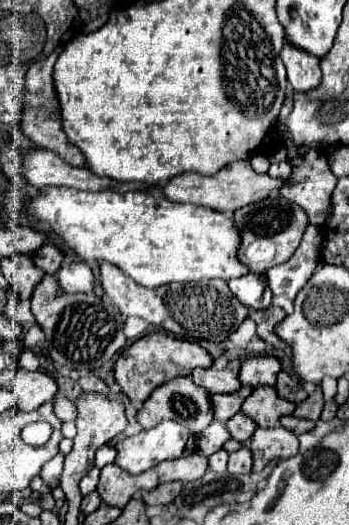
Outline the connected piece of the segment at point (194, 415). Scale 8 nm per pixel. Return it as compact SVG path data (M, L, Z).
M190 377L184 379L174 379L172 383L164 383L160 385L144 403L144 407L138 411L138 423L144 429L152 429L162 421L176 421L184 427L188 427L190 431L194 431L194 435L202 433L214 419L214 411L210 405L210 393L204 391L204 387L198 387L196 383L192 383Z

